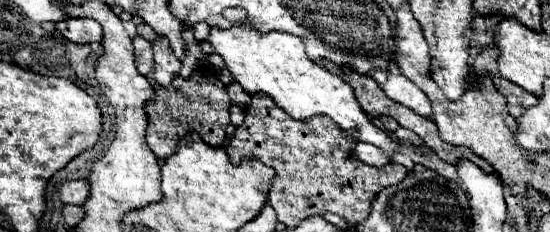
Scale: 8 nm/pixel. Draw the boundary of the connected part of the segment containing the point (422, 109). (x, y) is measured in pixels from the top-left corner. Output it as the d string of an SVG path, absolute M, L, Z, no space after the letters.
M390 74L384 84L384 92L390 100L410 108L412 112L416 112L420 116L424 116L424 118L432 116L432 106L430 106L428 96L412 80L408 80L402 74Z

